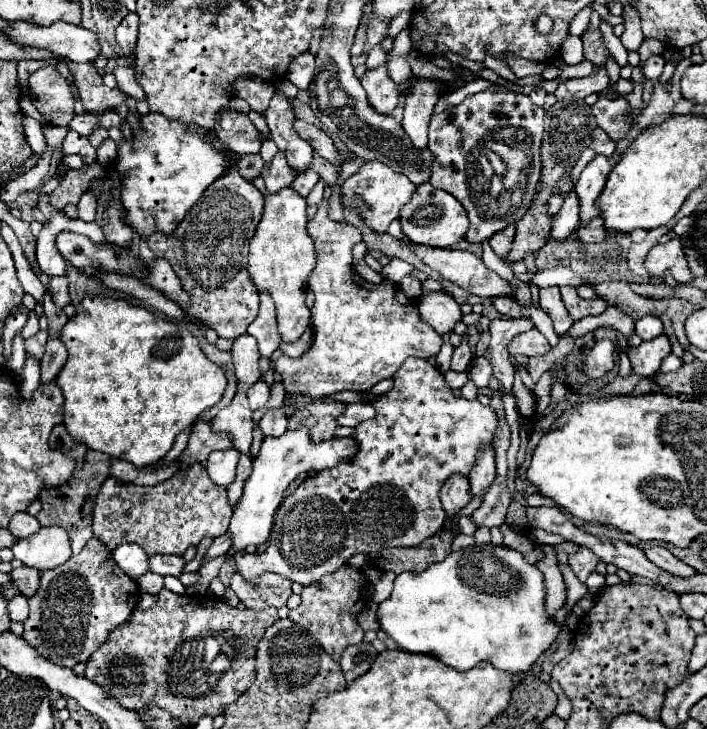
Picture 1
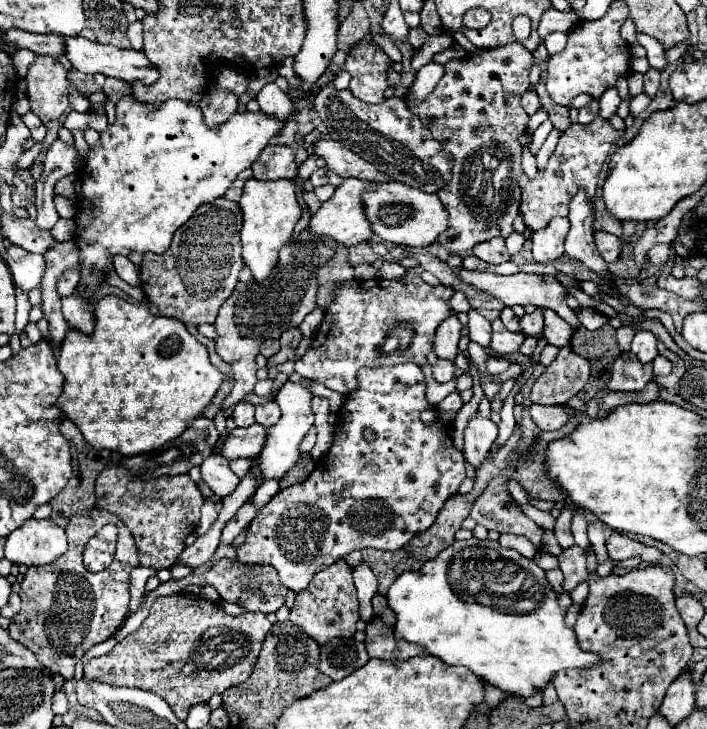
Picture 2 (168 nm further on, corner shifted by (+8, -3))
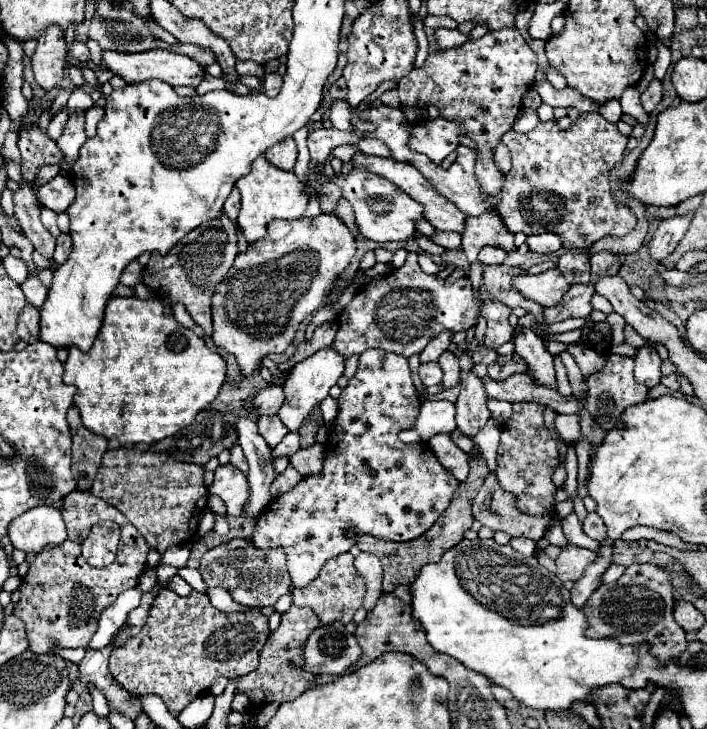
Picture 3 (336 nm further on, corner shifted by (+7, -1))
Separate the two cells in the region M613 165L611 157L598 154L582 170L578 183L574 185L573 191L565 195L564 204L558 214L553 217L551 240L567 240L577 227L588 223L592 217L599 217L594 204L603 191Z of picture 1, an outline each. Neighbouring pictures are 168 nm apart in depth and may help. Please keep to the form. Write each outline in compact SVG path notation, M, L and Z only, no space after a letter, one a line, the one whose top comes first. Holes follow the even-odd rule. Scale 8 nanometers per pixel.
M598 154L582 170L578 183L573 187L573 192L576 192L580 202L579 223L581 225L588 223L592 217L599 217L599 212L594 204L603 191L613 165L611 157Z
M571 191L564 197L558 214L553 217L550 239L563 241L573 235L573 231L581 226L580 221L580 202L576 192Z

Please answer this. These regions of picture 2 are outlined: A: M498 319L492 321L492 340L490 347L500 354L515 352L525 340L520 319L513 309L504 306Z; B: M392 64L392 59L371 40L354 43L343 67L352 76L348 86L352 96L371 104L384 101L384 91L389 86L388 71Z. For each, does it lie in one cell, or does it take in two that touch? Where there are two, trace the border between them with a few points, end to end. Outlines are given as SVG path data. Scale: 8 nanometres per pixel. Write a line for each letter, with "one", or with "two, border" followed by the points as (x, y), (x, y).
A: two, border (500, 318), (501, 322), (508, 329), (520, 332), (523, 335)
B: one

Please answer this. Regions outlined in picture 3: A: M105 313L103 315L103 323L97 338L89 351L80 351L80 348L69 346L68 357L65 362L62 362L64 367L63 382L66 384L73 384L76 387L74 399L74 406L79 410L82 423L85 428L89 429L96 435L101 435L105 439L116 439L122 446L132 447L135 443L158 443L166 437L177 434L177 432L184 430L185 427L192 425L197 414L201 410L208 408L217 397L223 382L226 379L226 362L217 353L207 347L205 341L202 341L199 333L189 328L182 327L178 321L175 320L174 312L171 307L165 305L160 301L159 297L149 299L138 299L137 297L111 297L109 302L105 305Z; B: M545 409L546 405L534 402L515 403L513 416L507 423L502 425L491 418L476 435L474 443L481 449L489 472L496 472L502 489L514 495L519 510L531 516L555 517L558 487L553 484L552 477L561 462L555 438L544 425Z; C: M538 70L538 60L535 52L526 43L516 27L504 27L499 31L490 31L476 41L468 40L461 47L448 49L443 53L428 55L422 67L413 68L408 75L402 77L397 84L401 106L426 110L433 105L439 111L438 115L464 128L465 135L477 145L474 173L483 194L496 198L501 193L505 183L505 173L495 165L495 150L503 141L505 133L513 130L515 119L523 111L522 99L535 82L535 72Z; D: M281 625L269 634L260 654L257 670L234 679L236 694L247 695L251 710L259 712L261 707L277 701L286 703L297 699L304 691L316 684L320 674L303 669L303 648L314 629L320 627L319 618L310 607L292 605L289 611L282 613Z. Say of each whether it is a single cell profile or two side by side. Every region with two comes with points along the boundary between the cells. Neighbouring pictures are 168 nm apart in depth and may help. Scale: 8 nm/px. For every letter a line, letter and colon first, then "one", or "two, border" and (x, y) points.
A: one
B: two, border (502, 425), (495, 455), (496, 471)
C: one
D: one

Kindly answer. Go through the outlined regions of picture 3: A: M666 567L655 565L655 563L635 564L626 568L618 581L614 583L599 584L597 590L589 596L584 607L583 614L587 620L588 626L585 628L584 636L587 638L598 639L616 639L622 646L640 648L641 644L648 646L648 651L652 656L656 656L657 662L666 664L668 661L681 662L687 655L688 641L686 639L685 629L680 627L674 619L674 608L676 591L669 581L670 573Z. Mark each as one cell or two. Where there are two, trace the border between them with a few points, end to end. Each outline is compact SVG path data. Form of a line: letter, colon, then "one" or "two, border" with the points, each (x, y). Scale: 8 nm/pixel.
A: one

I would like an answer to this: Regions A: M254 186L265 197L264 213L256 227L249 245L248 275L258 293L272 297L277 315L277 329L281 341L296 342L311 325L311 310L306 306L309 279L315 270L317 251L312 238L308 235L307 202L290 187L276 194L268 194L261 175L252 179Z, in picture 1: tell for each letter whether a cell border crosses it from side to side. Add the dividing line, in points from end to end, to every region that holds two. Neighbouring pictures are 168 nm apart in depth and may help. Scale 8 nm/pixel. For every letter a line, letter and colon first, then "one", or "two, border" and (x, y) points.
A: one

